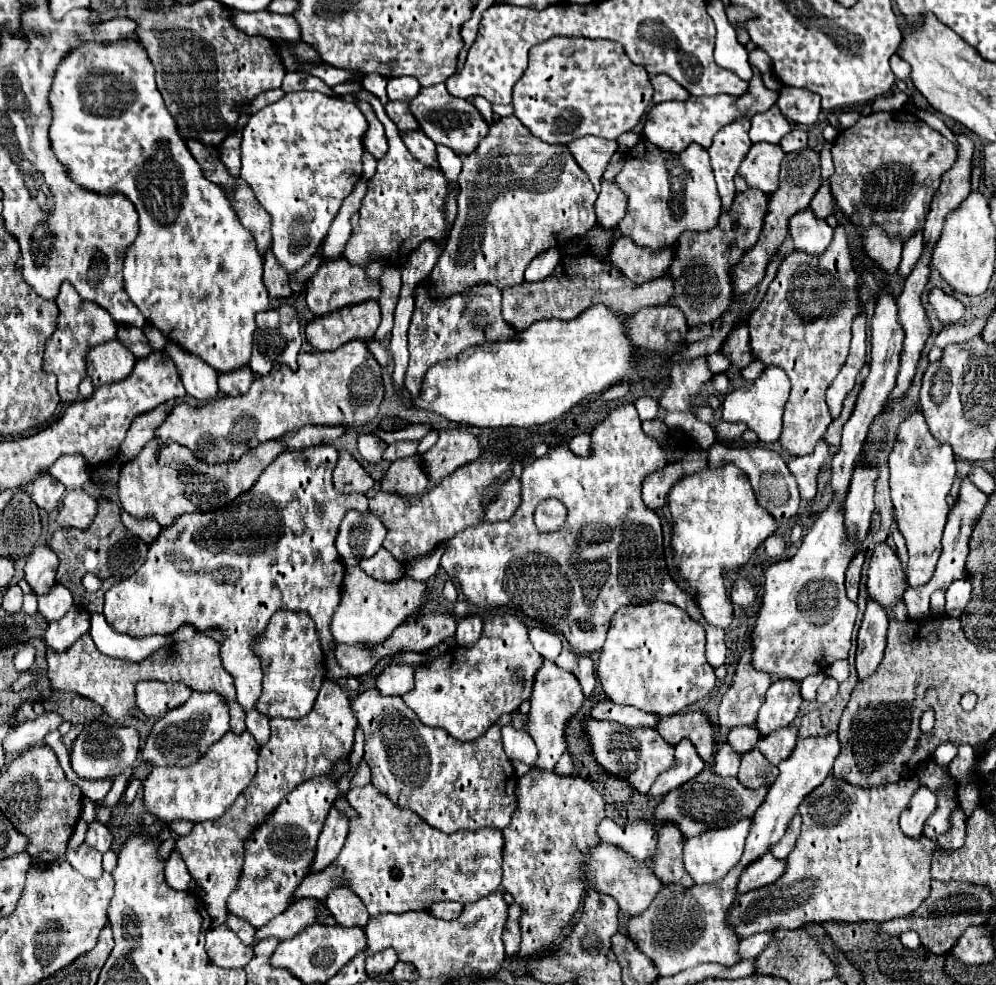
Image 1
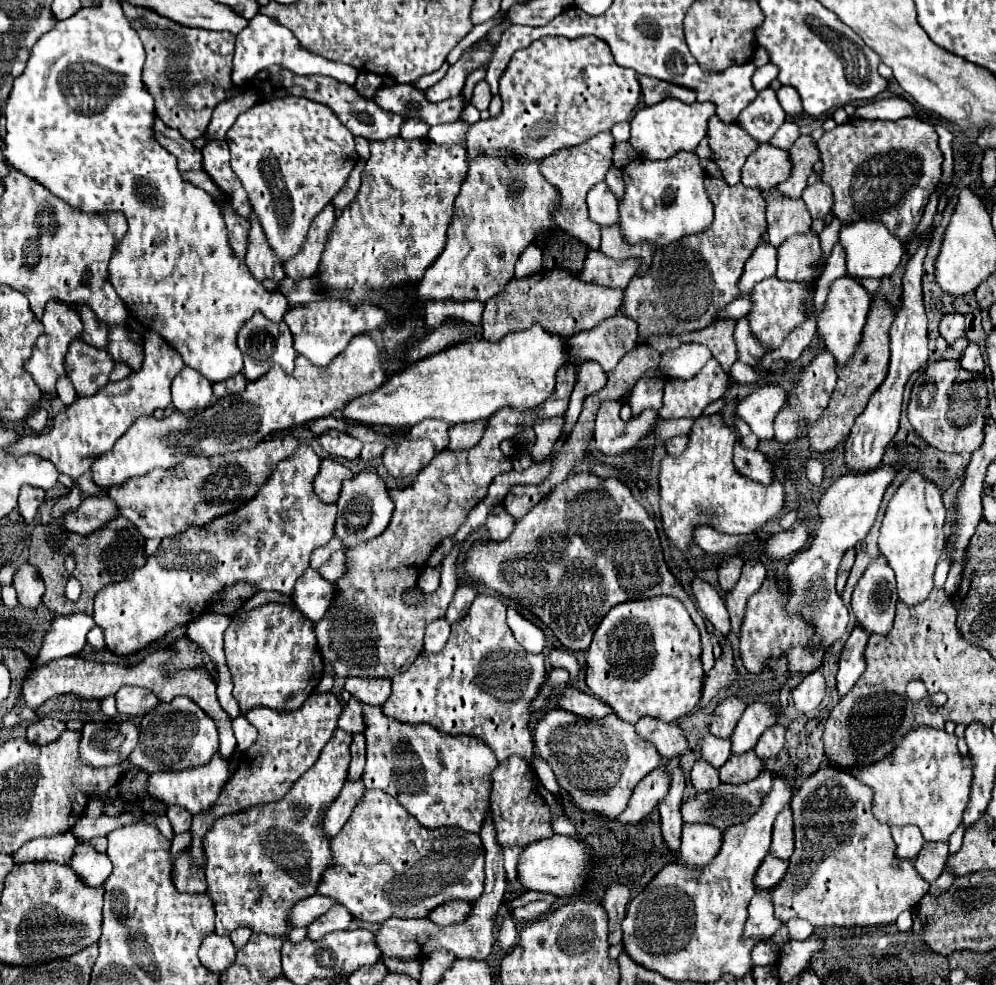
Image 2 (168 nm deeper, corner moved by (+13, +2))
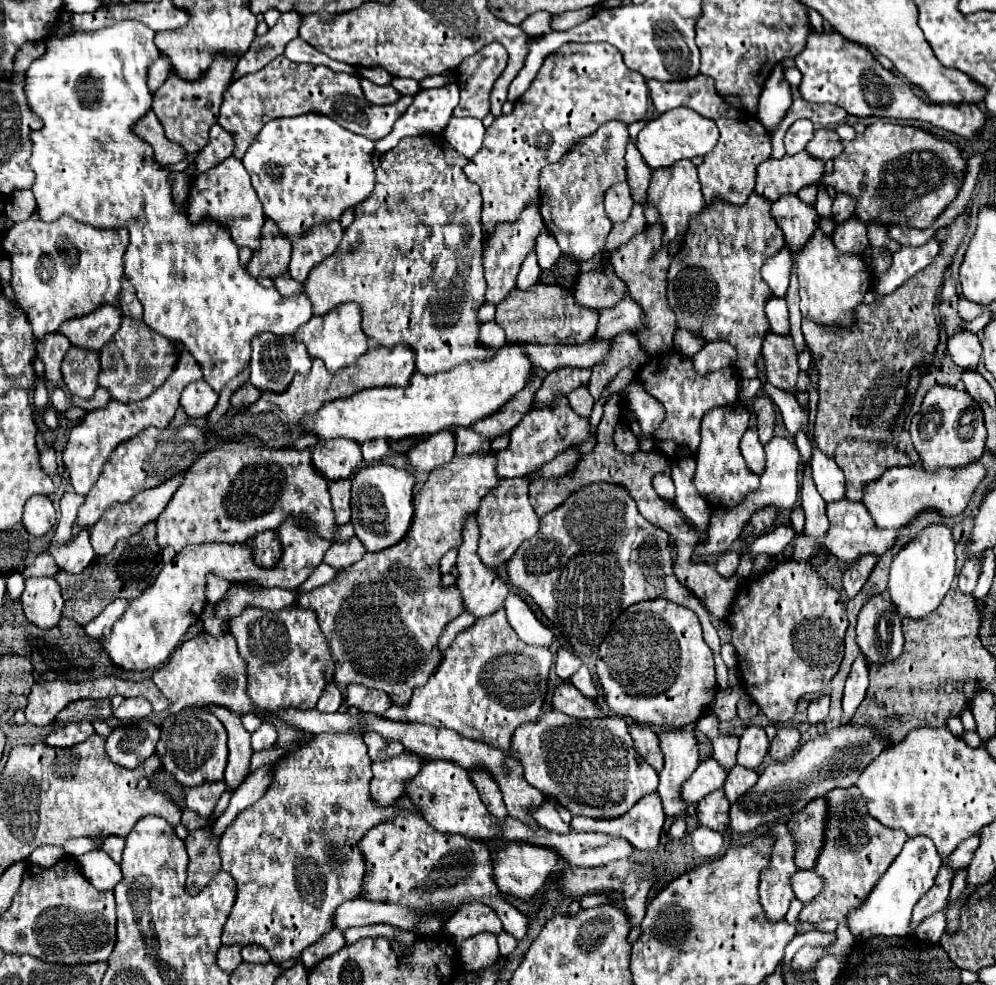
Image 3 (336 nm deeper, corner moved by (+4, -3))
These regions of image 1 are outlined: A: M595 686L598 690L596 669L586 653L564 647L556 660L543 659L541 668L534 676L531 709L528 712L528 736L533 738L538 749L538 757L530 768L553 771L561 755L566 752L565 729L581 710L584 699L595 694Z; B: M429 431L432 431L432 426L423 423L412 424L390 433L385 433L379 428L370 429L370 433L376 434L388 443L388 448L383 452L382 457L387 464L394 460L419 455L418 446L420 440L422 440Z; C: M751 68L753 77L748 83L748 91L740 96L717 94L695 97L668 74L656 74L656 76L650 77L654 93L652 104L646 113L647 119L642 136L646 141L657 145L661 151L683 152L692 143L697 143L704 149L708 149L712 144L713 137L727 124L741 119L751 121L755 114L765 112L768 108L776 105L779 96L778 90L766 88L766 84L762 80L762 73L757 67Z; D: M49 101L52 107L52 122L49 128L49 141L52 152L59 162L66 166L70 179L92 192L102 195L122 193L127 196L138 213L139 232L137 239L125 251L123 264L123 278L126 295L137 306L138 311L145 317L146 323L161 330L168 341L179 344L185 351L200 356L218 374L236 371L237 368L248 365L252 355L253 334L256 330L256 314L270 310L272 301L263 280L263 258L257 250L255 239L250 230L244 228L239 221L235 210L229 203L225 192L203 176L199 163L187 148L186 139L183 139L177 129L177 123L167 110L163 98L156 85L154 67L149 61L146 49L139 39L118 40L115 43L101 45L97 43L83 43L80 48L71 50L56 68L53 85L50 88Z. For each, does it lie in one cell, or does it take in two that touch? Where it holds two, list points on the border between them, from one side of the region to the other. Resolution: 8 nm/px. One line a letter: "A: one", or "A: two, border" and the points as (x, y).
A: two, border (554, 660), (560, 667), (569, 671), (574, 676), (585, 697)
B: two, border (419, 441), (417, 439), (401, 439), (388, 444)
C: two, border (690, 96), (684, 100), (669, 99), (652, 104)
D: one

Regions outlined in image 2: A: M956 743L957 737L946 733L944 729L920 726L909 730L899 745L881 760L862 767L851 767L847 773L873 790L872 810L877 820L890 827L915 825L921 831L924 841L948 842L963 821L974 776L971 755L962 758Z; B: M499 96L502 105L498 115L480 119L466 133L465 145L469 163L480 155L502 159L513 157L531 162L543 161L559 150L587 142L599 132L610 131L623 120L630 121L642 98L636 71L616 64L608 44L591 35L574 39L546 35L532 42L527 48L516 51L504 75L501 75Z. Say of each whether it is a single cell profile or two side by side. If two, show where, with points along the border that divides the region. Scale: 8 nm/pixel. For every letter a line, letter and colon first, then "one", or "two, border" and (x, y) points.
A: one
B: one

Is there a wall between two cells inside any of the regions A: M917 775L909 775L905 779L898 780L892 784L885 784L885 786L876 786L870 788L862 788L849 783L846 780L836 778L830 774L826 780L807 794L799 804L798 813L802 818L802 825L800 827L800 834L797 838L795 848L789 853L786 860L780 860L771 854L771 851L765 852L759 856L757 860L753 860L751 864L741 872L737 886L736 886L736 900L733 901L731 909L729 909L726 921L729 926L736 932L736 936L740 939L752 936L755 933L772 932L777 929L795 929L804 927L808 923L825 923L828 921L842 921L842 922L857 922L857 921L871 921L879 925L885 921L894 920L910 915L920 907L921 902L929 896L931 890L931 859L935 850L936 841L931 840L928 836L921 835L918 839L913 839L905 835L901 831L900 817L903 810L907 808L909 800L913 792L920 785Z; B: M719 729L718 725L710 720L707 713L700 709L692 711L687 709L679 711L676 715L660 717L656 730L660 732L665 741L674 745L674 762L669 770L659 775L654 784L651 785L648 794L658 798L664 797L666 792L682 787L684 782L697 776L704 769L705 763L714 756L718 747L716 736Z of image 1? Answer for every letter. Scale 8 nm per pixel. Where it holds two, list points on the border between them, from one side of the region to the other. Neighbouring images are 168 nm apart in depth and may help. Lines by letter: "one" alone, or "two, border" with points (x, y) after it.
A: two, border (786, 860), (784, 872), (772, 882), (736, 895)
B: two, border (674, 745), (683, 737), (686, 737), (705, 762)

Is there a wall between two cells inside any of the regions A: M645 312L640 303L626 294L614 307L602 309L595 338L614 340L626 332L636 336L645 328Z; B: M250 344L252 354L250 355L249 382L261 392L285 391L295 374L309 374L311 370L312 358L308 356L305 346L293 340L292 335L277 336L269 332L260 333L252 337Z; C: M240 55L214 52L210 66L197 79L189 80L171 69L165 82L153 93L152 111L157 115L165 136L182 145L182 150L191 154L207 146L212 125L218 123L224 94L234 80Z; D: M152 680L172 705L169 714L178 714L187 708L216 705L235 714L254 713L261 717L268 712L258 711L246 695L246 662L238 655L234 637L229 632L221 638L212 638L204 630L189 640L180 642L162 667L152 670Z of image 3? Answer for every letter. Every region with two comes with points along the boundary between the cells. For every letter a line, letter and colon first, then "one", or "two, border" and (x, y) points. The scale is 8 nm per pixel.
A: one
B: one
C: one
D: one

